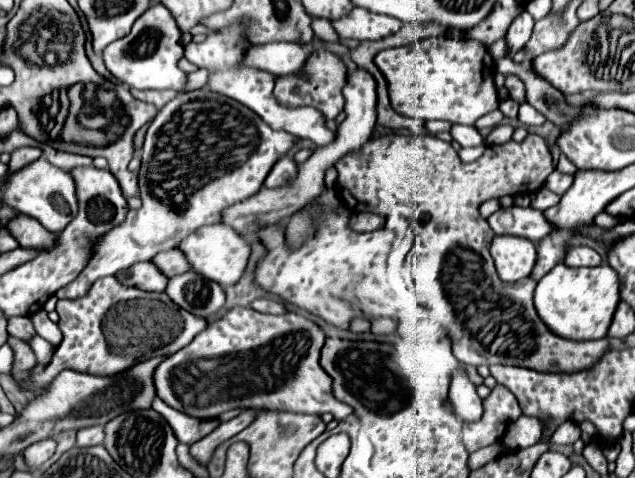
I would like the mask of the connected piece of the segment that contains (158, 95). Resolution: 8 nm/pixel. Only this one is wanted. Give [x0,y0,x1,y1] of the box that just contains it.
[130,90,170,108]

